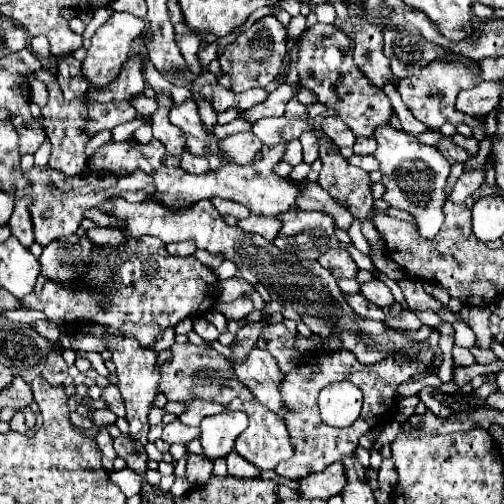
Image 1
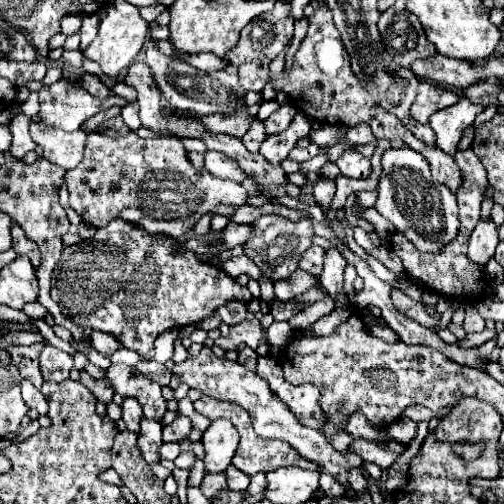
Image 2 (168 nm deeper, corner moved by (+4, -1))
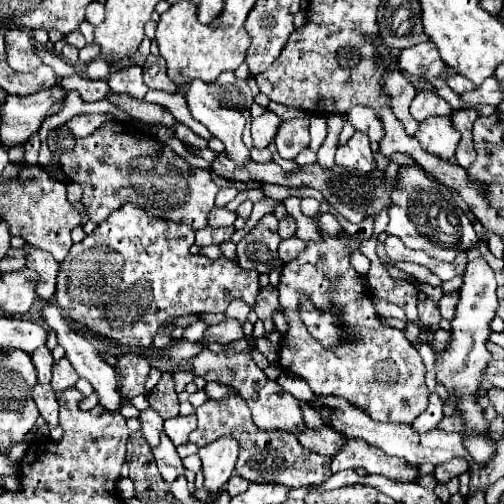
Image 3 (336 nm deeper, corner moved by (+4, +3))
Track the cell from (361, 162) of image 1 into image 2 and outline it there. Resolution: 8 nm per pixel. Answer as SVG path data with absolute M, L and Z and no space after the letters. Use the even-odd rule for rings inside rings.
M346 150L336 160L336 166L340 168L342 176L350 176L350 178L368 178L372 174L370 160L364 158L360 152L354 152L354 150Z

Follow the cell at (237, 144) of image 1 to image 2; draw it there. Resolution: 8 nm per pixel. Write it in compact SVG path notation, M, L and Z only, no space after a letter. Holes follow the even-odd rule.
M256 120L256 122L248 128L248 132L242 136L242 144L244 144L250 152L258 152L258 148L260 148L260 144L262 144L264 138L266 138L266 128L264 128L264 124L262 124L260 120Z

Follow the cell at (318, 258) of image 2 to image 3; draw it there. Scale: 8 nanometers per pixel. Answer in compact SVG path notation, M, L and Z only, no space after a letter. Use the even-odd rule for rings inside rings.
M292 236L292 238L288 238L288 240L282 240L282 244L280 244L280 248L278 248L280 260L282 260L282 262L294 260L306 246L308 246L308 244L306 244L304 240L296 238L296 236Z

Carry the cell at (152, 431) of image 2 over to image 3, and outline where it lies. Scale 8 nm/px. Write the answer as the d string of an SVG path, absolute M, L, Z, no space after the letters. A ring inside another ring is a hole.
M162 432L160 434L160 444L156 448L152 448L152 454L154 454L154 460L158 464L158 470L162 474L162 478L170 484L174 482L180 474L184 474L184 466L182 466L182 460L180 456L176 454L176 448L174 444L170 442L170 438Z

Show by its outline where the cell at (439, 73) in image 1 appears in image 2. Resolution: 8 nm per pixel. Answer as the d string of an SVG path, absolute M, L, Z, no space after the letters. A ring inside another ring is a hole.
M420 82L418 96L416 96L416 102L412 104L410 114L414 120L428 124L430 114L434 114L436 110L442 110L442 108L448 108L456 102L458 102L458 96L452 90L440 88L440 86L430 84L430 82Z

